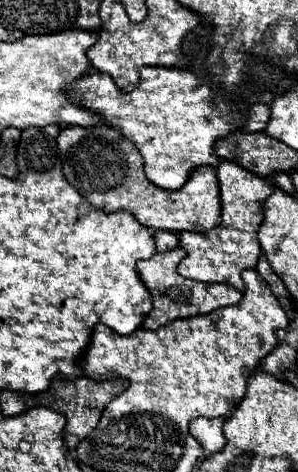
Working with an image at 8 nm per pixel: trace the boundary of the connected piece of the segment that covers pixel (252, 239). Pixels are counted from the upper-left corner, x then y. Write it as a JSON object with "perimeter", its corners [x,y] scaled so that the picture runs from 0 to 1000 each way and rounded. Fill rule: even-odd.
{"perimeter":[[[742,343],[742,352],[728,356],[728,373],[748,428],[748,470],[688,496],[607,492],[607,525],[628,530],[628,542],[607,551],[601,581],[695,602],[782,602],[795,614],[815,619],[822,602],[809,593],[809,576],[849,572],[876,542],[862,492],[883,470],[883,428],[923,403],[923,386],[889,386],[889,377],[836,369],[789,343]]]}

